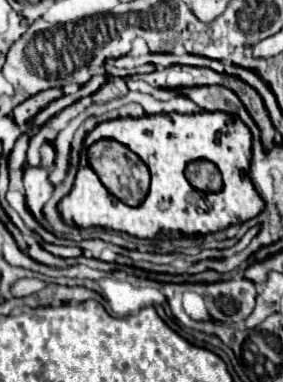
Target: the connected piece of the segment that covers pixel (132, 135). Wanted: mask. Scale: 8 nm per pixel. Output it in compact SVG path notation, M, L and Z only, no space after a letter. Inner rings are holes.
M197 112L197 114L153 114L153 116L141 116L141 118L115 118L97 124L83 141L83 150L80 154L79 166L75 177L75 182L71 192L59 202L59 214L65 220L65 224L75 224L81 228L89 226L101 226L107 230L117 230L125 232L129 236L137 238L169 238L177 234L209 234L223 230L233 224L241 224L253 216L257 216L265 204L257 190L253 188L253 182L249 178L249 162L251 162L251 132L249 128L241 122L239 116L235 114L225 114L225 112ZM99 138L111 138L121 144L125 144L129 150L133 150L151 170L151 186L147 198L139 206L127 206L121 204L121 200L113 198L107 190L103 190L103 184L98 176L93 172L87 160L87 150L89 146L99 141ZM191 160L209 160L213 162L221 176L223 176L223 188L219 192L199 192L195 190L187 178L185 178L185 166Z

